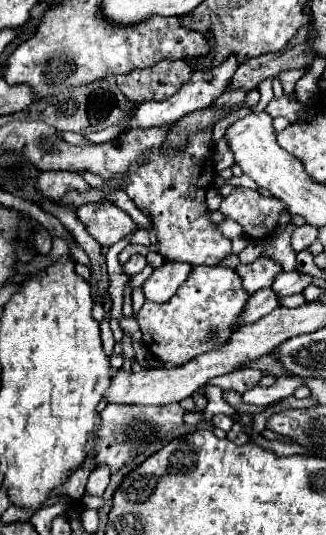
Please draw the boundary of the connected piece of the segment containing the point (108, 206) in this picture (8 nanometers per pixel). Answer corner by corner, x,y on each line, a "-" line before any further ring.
91,203
79,207
79,219
87,225
89,235
103,247
111,247
129,233
133,233
137,223
113,203

